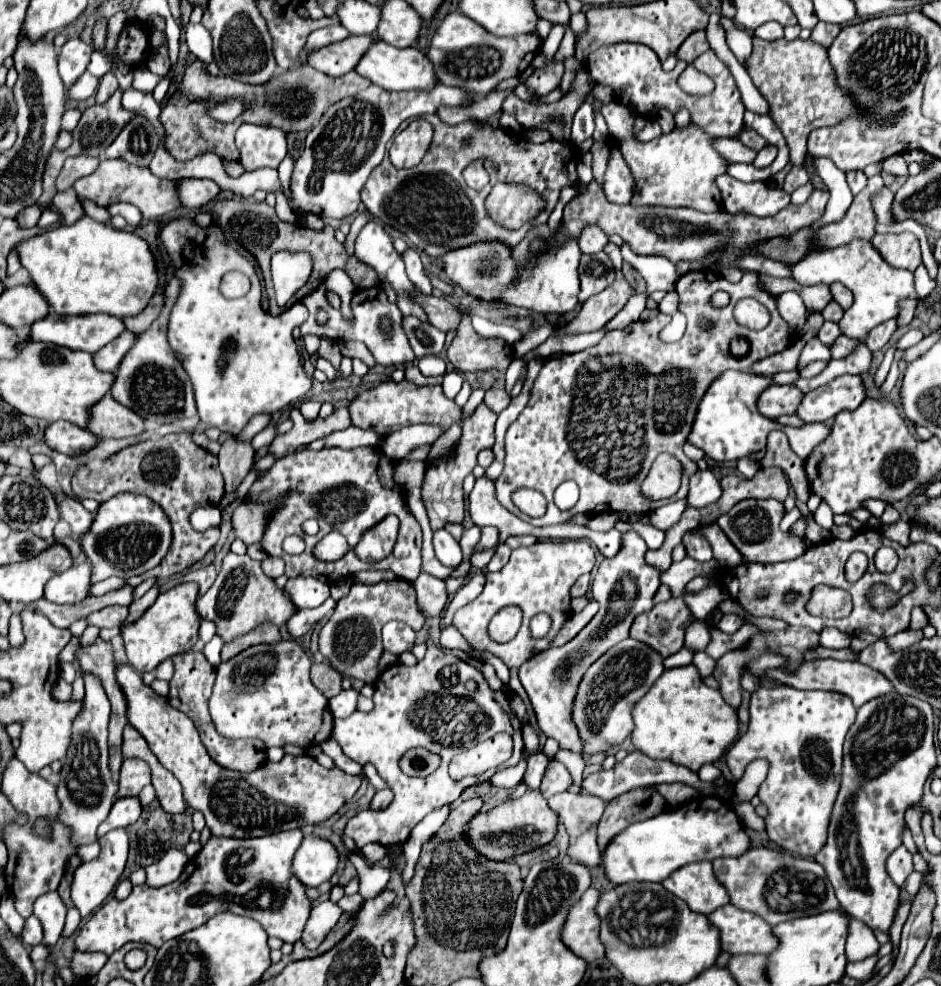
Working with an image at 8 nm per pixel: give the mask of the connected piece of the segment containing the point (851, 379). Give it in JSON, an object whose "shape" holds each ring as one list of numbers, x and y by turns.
{"shape":[[841,375,831,383,809,391,797,409,805,423,825,423,841,411,855,411,865,399,865,385,859,375]]}

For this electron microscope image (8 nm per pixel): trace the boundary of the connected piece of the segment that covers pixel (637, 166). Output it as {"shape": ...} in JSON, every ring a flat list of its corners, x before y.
{"shape":[[613,101,601,107,601,113,609,125,609,133,621,141,621,153,631,167,637,183,637,193,631,205,659,205,659,207,691,207,703,213,713,213,721,209,721,195,715,187,715,177,725,173,727,161,711,147,711,137,699,131,699,127,689,125,687,129,673,129,649,143,635,139,633,131,625,127,629,121,629,111,621,103]]}

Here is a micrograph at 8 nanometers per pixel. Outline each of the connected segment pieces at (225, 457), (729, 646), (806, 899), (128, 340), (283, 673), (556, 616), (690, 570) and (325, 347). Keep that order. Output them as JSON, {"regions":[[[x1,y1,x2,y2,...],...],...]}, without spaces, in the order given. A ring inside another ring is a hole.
{"regions":[[[235,437,223,441,219,451,219,469,225,479,225,493,235,493,253,465,253,447,249,443,237,443]],[[741,625,741,629,733,635,723,633,719,627,711,627,711,641,709,641,709,655,713,659,719,659,719,655,733,651,735,647,743,647,751,635,755,635,757,627,753,625]],[[751,847,737,859,715,859,713,871,717,879,727,887,731,903,735,907,761,915,769,925,841,909,825,869,819,867,815,859,795,857,787,851,769,847]],[[123,331,123,335,119,335,119,339,111,341,107,347,103,347,103,351,95,353,95,363,99,369,103,371,111,371,115,373,117,367,121,365,123,357,127,355,127,351,137,343,137,335,131,331]],[[293,639,261,643,221,663,209,699,215,729,231,739,261,739,265,747,321,745,331,737,333,715,327,697,311,683,309,671,311,659]],[[585,539,537,541,537,543,529,545,529,547,513,549,509,563,501,571,485,573,487,583,485,583,481,595,455,613,453,627,471,645,471,649,473,649,471,659,483,663,483,659,479,655,491,653,491,655,499,657,507,667,521,667,521,663,525,663,525,661,533,659,535,655,547,651,551,647,551,641,555,639,555,635,559,633,559,629,563,627,563,623,571,615,571,597,569,597,571,585,583,573,591,573,595,562,595,551,589,545,589,541,585,541],[505,605,519,605,523,609,523,625,521,625,517,637,513,641,509,641,509,643,487,641,487,625,489,625,491,617],[541,611,551,615,553,625,551,625,551,631,547,633,547,637,537,641,529,633,529,621,531,621,533,615,537,615]],[[685,557,683,561,673,563,667,571,663,571,663,579,661,579,661,581,671,587,673,597,675,597,675,595,683,593,687,581,691,581,693,577,697,577,697,575,701,575,701,573,703,573,703,571,701,571,701,563,697,563,697,561,691,559,691,557]],[[321,337,321,345,319,345,319,355,329,359,333,363,335,369,339,369,339,363,341,363,341,353,339,353,339,345,333,343,333,339,329,337]]]}

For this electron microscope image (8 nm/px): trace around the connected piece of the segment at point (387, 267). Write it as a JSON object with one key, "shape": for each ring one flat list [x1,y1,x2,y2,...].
{"shape":[[369,221,362,228,355,242,355,257,363,263,369,263,383,281,389,281,399,295,397,307,403,315,417,315,427,321,423,309,415,305,409,295,413,291,413,283,405,273,403,255,393,247,393,237,376,221]]}

